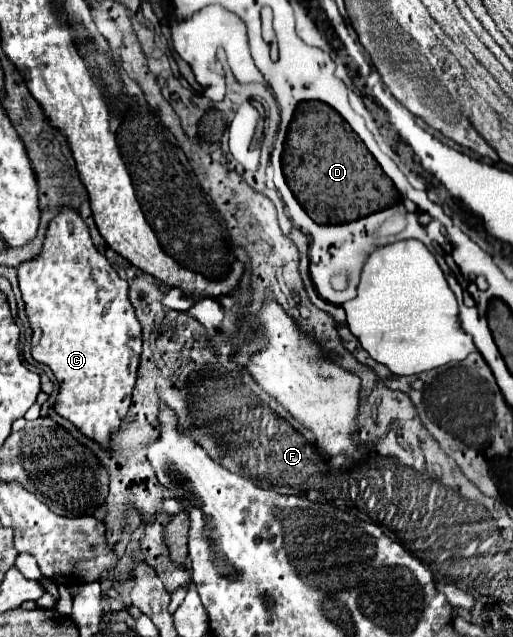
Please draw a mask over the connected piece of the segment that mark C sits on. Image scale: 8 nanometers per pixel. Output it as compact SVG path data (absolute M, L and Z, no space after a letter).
M62 207L62 211L48 223L42 251L38 257L20 263L18 283L32 327L32 357L48 365L60 383L60 393L54 405L56 413L72 421L86 437L108 447L110 433L120 427L120 421L130 407L142 353L142 325L128 299L128 283L118 277L106 255L92 243L84 219L78 209L72 207Z

